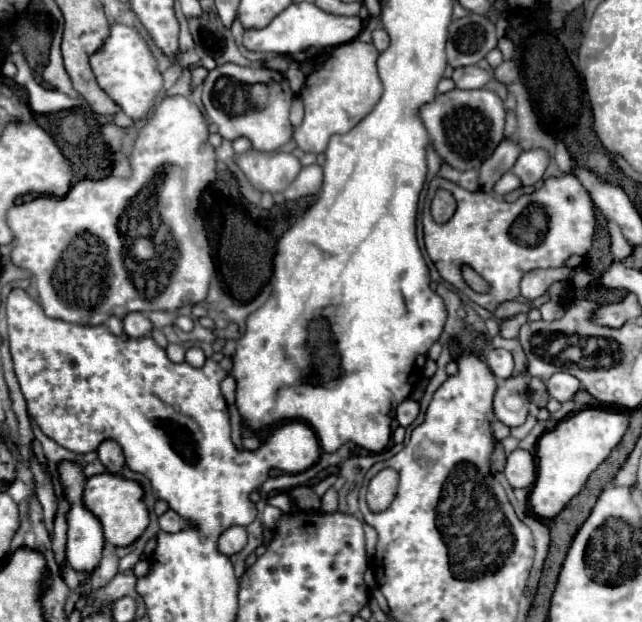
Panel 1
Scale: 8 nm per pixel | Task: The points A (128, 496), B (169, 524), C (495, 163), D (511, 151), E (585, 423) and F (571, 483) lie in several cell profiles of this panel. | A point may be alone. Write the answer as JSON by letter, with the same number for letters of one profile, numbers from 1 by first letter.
{"A":1,"B":2,"C":3,"D":3,"E":4,"F":4}

